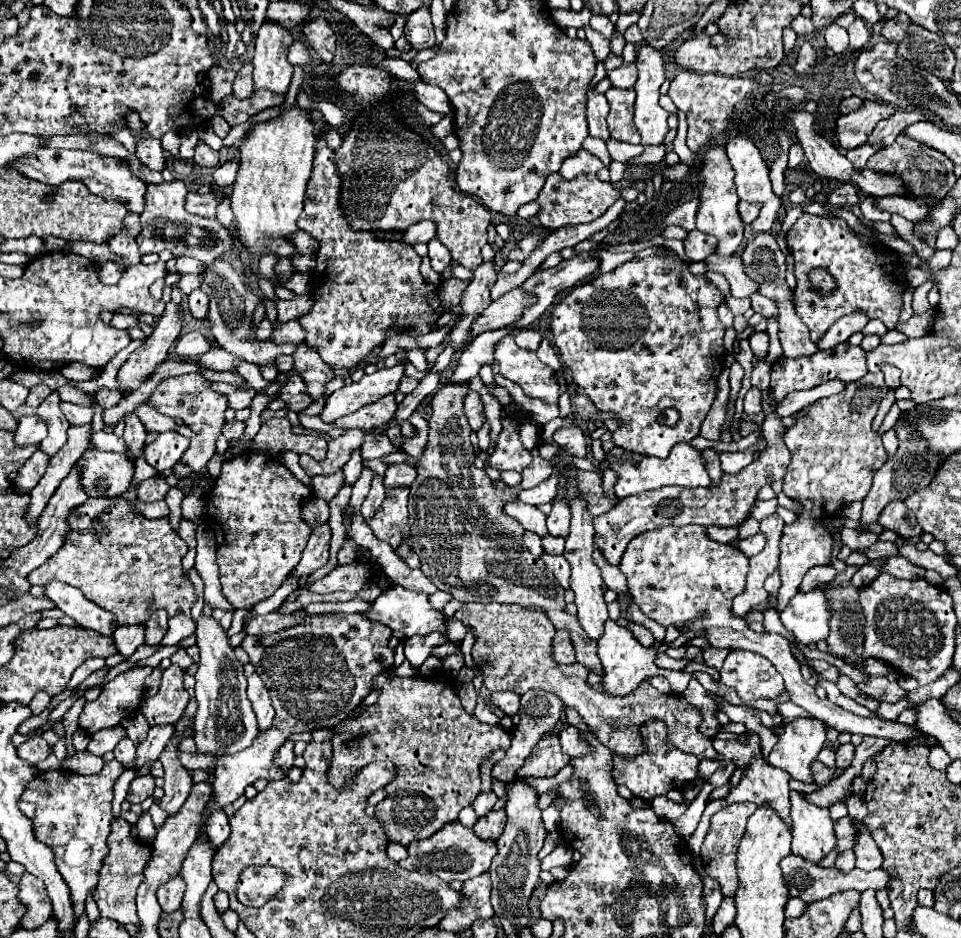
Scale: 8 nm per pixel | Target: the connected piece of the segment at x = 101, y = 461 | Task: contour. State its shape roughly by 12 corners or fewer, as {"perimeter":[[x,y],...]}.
{"perimeter":[[86,449],[76,461],[88,497],[128,489],[122,453]]}

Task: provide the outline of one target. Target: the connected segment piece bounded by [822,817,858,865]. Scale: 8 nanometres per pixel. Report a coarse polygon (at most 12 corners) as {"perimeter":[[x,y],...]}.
{"perimeter":[[850,817],[834,823],[838,845],[824,865],[832,865],[840,851],[856,845],[858,827]]}

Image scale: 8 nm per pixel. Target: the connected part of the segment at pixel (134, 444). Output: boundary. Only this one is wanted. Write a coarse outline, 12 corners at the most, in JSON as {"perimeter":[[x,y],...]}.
{"perimeter":[[132,413],[126,417],[122,435],[128,459],[142,455],[146,427]]}

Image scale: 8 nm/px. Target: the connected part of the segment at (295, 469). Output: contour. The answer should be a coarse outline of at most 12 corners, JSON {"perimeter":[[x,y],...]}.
{"perimeter":[[286,451],[286,467],[312,489],[312,479],[300,469],[298,455]]}

